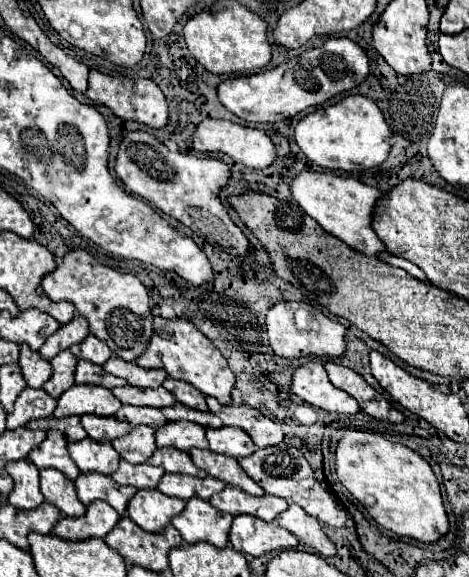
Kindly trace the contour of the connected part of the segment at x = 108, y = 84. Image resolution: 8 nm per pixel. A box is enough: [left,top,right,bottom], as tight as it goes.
[85,70,169,128]

